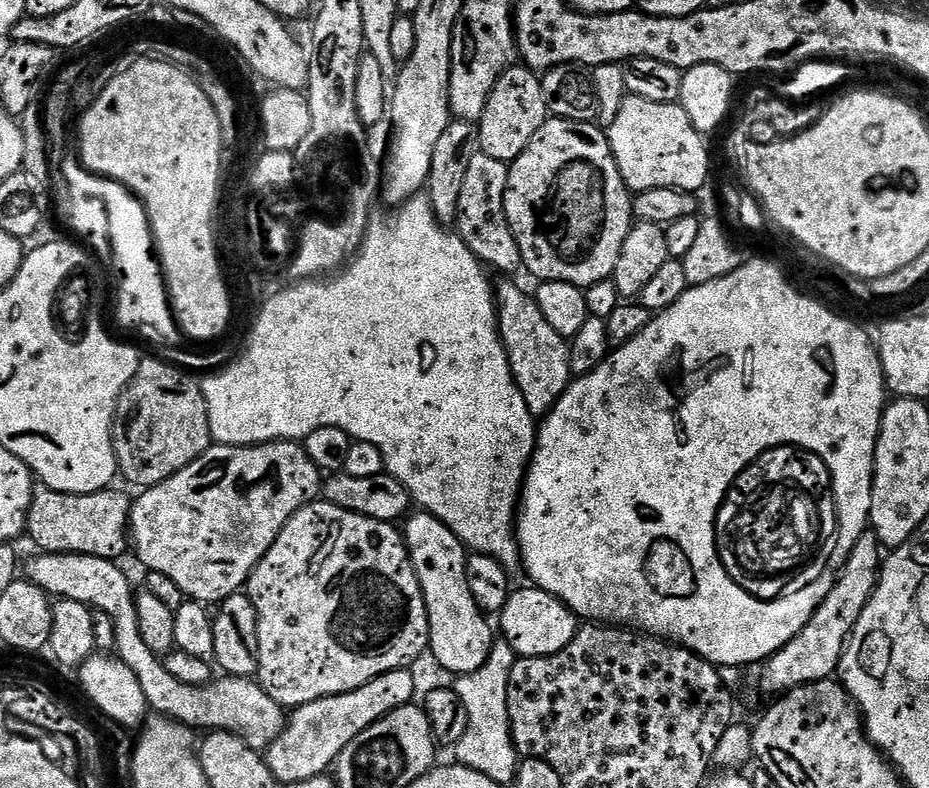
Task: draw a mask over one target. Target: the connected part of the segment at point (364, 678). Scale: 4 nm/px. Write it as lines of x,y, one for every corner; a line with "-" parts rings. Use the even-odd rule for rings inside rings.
313,502
307,504
302,510
298,510
290,518
290,522
286,522
286,526
278,534
278,538
274,542
274,546
270,546
270,550
258,562
256,569
252,571
252,576
249,578
246,585
246,595
254,602
254,610
258,618
258,682
266,690
266,694
270,694
270,698
274,698
274,702
283,704
285,709
295,710
301,708
304,704
310,702
318,702
318,698
326,698
327,696
337,696
338,694
346,694
350,690
358,690
358,686
366,686
366,682
370,682
374,678
378,678
387,672
393,672
399,668
408,668
412,663
419,658
420,655
425,655
428,643
428,611
426,610
426,602
424,595
420,589
420,583
416,577
416,571
412,565
412,560
408,556
408,548
404,545
404,537
401,529
395,523
386,521
376,521
374,518
364,517
360,513
352,513
350,510
340,509
336,505
327,502

